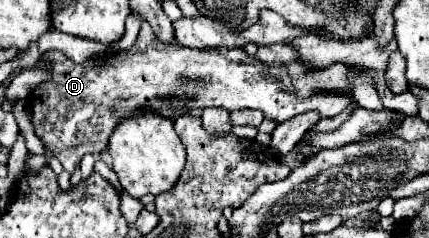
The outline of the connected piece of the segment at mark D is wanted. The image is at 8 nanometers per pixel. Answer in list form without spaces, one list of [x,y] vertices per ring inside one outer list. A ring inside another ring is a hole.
[[[149,23],[141,25],[135,45],[129,51],[123,51],[117,55],[93,57],[81,65],[73,63],[59,51],[45,53],[45,57],[51,61],[51,81],[39,83],[39,87],[33,89],[27,99],[31,109],[31,123],[33,123],[35,135],[61,161],[61,165],[69,173],[75,171],[77,163],[83,159],[85,153],[103,153],[107,149],[109,135],[115,129],[115,125],[135,111],[151,109],[163,117],[175,119],[183,113],[189,113],[193,109],[205,109],[205,107],[219,107],[219,109],[227,109],[229,113],[237,109],[259,109],[265,113],[265,117],[277,123],[283,123],[307,111],[317,111],[321,117],[335,117],[351,105],[349,95],[335,93],[335,91],[315,91],[311,97],[299,99],[293,91],[293,83],[285,67],[265,65],[265,77],[263,77],[263,65],[251,55],[247,55],[243,49],[199,51],[199,49],[183,49],[177,43],[163,45],[161,41],[155,39]]]

